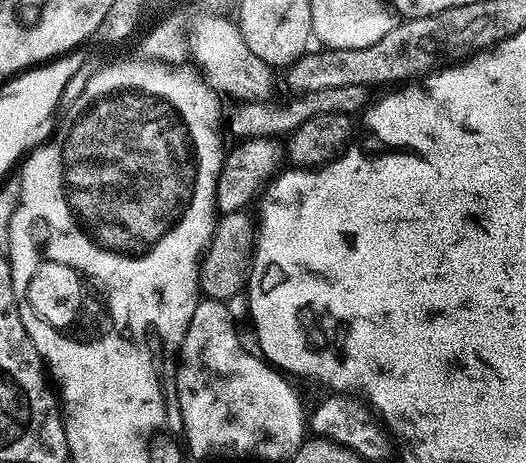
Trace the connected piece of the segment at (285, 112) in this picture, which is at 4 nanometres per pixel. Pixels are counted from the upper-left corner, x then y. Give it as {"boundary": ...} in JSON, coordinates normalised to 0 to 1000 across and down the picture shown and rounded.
{"boundary":[[[660,186],[658,190],[605,190],[580,203],[563,203],[551,220],[538,227],[513,216],[508,220],[466,220],[447,231],[451,238],[441,251],[441,281],[456,302],[546,294],[574,268],[582,268],[582,259],[599,255],[605,246],[683,248],[702,227],[700,203],[703,203],[703,194],[698,186]]]}

